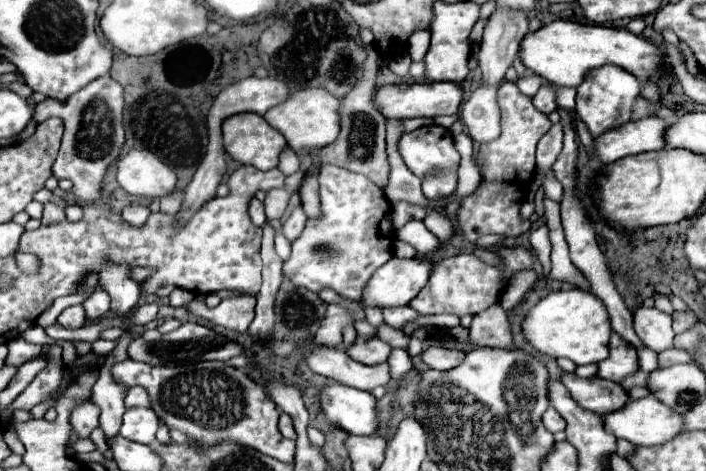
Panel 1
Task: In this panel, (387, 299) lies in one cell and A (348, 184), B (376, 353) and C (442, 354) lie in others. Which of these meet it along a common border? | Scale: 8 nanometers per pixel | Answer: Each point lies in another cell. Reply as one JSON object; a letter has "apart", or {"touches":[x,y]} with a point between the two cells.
{"A":{"touches":[372,275]},"B":"apart","C":"apart"}

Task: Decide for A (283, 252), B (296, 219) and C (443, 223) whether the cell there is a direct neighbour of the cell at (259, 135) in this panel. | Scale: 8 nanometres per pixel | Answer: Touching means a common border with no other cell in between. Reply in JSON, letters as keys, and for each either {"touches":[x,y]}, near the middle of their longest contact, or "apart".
{"A":"apart","B":"apart","C":"apart"}

